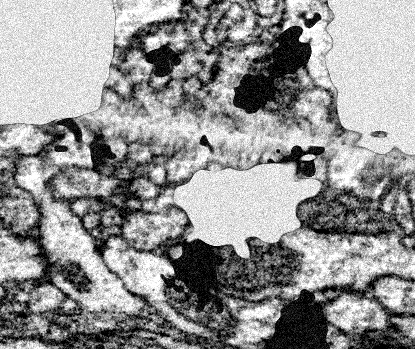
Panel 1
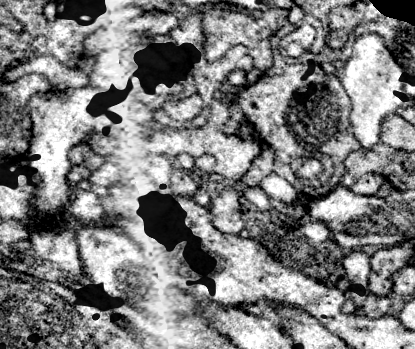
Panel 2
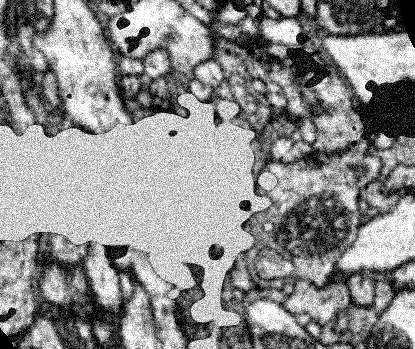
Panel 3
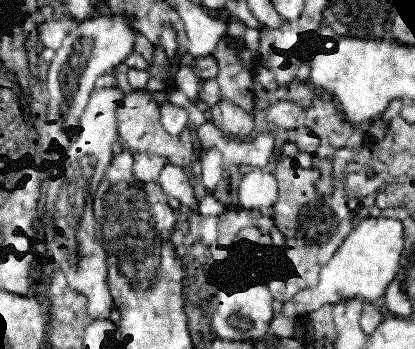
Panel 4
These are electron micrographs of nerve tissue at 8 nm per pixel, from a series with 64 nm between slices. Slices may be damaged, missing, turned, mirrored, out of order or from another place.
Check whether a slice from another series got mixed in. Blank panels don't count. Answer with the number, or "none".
none

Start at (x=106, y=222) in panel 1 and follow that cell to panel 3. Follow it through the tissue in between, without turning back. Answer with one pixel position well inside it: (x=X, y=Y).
(x=157, y=88)

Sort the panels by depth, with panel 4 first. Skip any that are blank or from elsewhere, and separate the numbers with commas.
4, 1, 2, 3

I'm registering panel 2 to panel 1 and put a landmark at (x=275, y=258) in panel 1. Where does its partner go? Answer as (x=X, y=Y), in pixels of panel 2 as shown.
(x=225, y=261)

